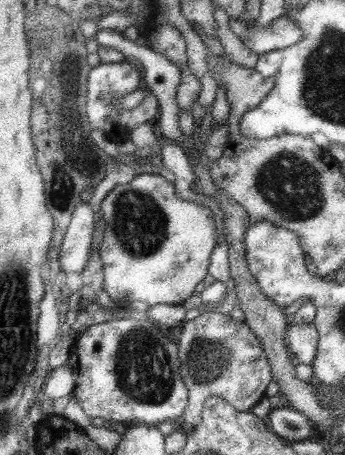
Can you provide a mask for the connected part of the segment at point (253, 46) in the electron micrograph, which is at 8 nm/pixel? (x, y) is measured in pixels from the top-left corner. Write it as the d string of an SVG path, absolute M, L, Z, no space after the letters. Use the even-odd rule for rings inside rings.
M283 16L272 20L268 26L252 27L250 23L249 27L250 30L242 44L259 56L273 50L286 49L292 44L299 43L302 38L300 28Z

